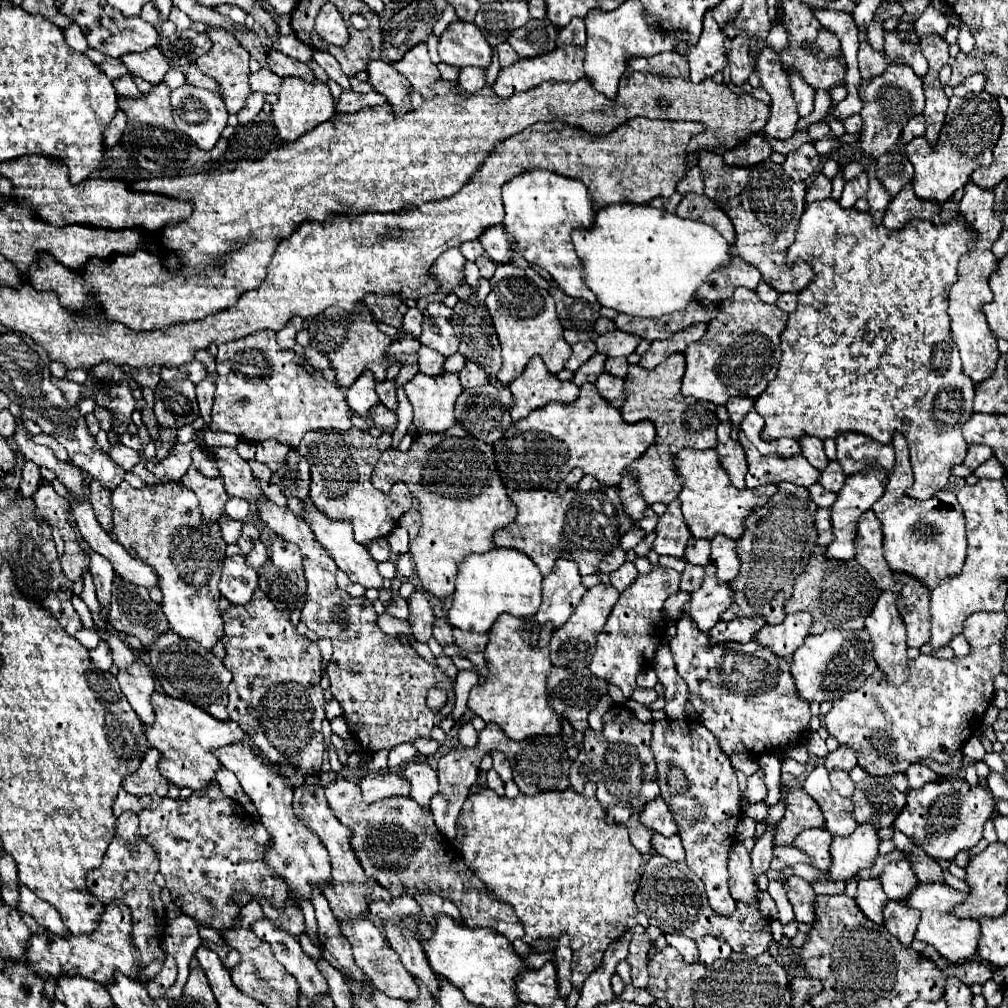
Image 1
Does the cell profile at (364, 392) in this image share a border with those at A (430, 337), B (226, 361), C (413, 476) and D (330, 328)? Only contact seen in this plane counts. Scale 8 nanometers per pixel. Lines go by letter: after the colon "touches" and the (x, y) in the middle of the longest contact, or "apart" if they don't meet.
A: apart
B: touches (347, 402)
C: apart
D: touches (360, 374)

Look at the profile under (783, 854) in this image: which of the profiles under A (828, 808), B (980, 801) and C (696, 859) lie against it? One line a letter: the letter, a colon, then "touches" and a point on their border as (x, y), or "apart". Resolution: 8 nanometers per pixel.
A: apart
B: apart
C: apart

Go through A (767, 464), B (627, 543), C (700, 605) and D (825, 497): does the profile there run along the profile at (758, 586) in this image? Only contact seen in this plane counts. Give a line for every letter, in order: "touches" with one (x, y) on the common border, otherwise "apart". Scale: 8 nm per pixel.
A: touches (793, 483)
B: apart
C: touches (731, 603)
D: touches (811, 498)

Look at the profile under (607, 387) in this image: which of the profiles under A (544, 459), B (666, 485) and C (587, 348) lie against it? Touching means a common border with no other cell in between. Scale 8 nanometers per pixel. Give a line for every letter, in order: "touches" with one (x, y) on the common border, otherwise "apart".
A: touches (605, 398)
B: touches (625, 393)
C: apart

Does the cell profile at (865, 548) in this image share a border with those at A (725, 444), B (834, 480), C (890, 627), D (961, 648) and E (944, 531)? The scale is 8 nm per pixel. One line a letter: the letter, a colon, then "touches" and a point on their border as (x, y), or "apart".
A: apart
B: apart
C: touches (891, 590)
D: apart
E: touches (882, 540)

